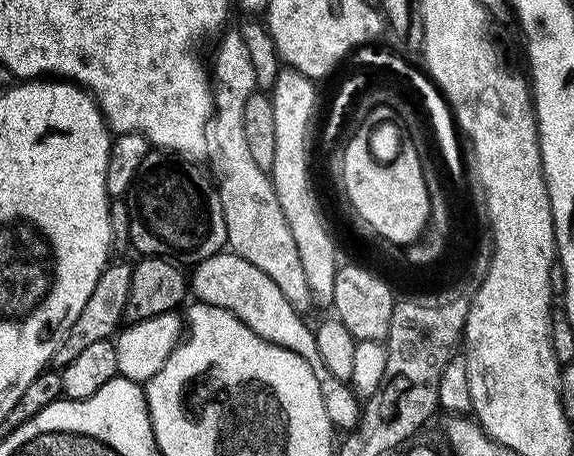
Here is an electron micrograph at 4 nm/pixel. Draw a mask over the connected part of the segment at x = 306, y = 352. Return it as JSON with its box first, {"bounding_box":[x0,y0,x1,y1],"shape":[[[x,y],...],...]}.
{"bounding_box":[187,250,363,432],"shape":[[[222,250],[211,254],[211,258],[203,258],[198,264],[192,265],[187,284],[192,295],[194,292],[197,295],[194,297],[200,303],[219,306],[235,314],[235,318],[239,318],[250,330],[259,334],[259,338],[275,346],[283,346],[287,352],[295,353],[297,358],[311,369],[314,381],[320,386],[321,406],[327,411],[330,425],[336,429],[343,429],[343,432],[352,431],[357,427],[358,418],[363,411],[360,399],[354,395],[346,381],[335,379],[323,366],[316,331],[305,325],[301,318],[302,313],[293,307],[283,290],[279,290],[279,286],[275,286],[275,282],[271,282],[271,278],[263,274],[263,270],[251,266],[251,262],[247,262],[247,258],[243,258],[237,252]]]}

